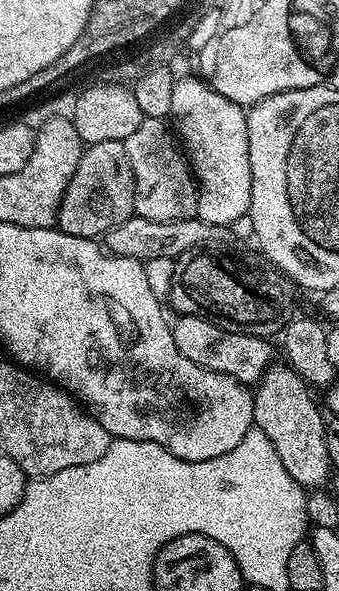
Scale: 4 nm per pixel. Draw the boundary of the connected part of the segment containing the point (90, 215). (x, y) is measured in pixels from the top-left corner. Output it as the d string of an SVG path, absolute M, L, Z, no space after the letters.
M121 140L91 144L78 159L72 178L58 208L57 229L85 240L102 238L120 222L134 215L134 178Z

